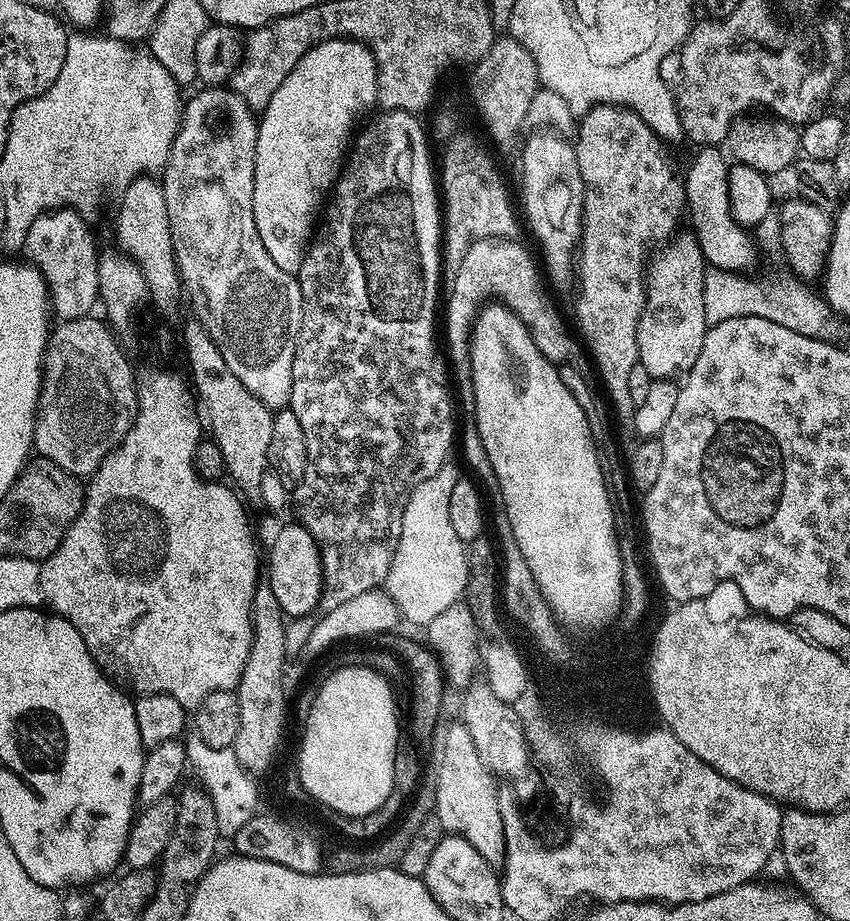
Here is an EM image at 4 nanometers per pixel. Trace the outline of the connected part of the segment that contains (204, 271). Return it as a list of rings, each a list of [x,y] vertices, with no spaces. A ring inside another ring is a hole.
[[[204,86],[199,89],[197,96],[187,97],[180,113],[180,129],[174,138],[174,146],[168,155],[168,165],[162,170],[162,183],[164,185],[164,197],[166,198],[166,214],[170,218],[170,234],[172,245],[176,255],[176,269],[180,272],[181,281],[186,285],[194,299],[204,299],[204,313],[202,319],[210,338],[222,350],[222,358],[226,358],[226,366],[254,394],[266,407],[279,410],[289,407],[292,402],[292,375],[294,374],[294,354],[296,353],[296,339],[300,333],[302,322],[302,310],[304,299],[300,293],[299,279],[293,273],[274,266],[274,258],[266,254],[266,246],[262,246],[262,238],[258,238],[258,226],[254,226],[254,158],[256,157],[256,129],[258,116],[254,109],[242,99],[239,94],[228,86]]]

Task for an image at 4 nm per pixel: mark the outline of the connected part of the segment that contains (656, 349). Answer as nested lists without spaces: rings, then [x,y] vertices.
[[[677,235],[671,242],[665,243],[646,265],[646,295],[642,318],[638,322],[638,354],[639,364],[646,366],[653,380],[672,380],[676,375],[679,377],[688,373],[694,366],[698,354],[702,354],[704,335],[710,327],[706,322],[704,305],[706,261],[699,244],[696,243],[695,235],[687,235]]]

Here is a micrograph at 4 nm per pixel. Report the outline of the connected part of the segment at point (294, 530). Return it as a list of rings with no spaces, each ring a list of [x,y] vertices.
[[[293,522],[277,530],[268,552],[266,548],[266,583],[270,590],[274,590],[274,598],[278,598],[278,606],[284,611],[285,617],[295,618],[315,613],[324,585],[324,571],[320,547],[303,524]]]

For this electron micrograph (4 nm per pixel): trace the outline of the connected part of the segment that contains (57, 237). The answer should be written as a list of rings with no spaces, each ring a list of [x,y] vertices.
[[[53,208],[51,212],[44,212],[30,226],[22,245],[27,263],[36,265],[36,269],[48,283],[48,298],[53,313],[60,315],[61,321],[77,320],[89,315],[92,308],[97,307],[100,300],[100,287],[98,286],[98,262],[100,261],[101,249],[96,248],[96,240],[92,237],[92,228],[87,224],[85,217],[74,208]]]

